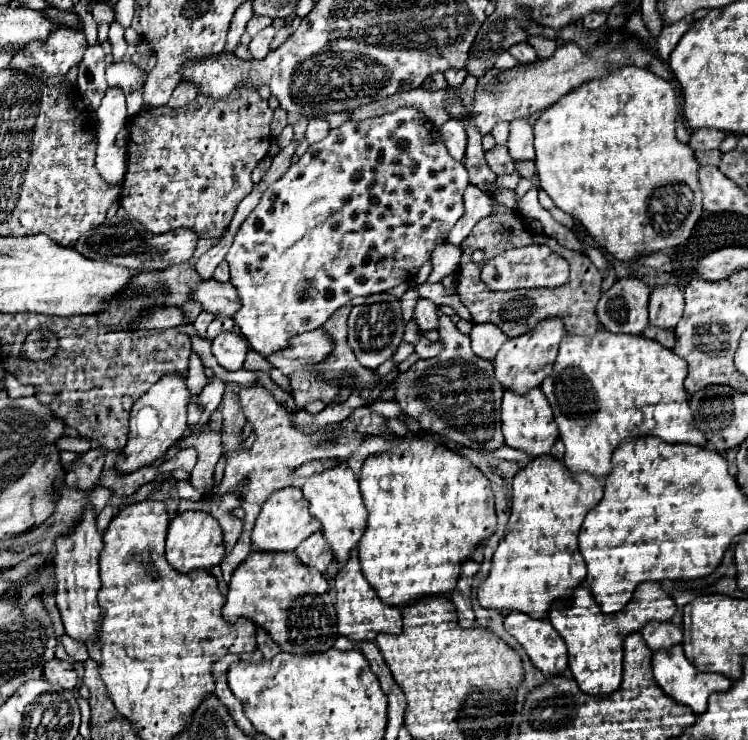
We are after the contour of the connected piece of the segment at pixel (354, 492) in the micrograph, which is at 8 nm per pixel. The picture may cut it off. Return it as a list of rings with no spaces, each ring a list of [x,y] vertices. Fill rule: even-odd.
[[[338,463],[332,469],[316,473],[306,479],[300,487],[302,495],[308,503],[308,511],[322,523],[322,533],[332,547],[332,553],[340,563],[348,561],[350,549],[358,545],[364,529],[366,529],[366,507],[362,503],[362,495],[358,489],[358,479],[354,471],[346,463]]]

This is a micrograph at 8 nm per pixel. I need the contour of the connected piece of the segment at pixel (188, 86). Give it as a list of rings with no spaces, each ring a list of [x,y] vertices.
[[[180,83],[174,89],[174,93],[172,93],[170,101],[168,101],[168,107],[184,107],[184,105],[190,105],[196,99],[196,95],[198,95],[198,91],[192,87],[192,83]]]

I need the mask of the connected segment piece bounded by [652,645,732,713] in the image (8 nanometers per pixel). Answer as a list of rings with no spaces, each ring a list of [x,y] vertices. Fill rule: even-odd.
[[[674,645],[672,649],[660,649],[654,651],[652,655],[652,671],[654,671],[654,679],[660,685],[660,689],[670,695],[674,701],[688,705],[694,713],[704,713],[706,711],[706,703],[708,703],[708,695],[714,691],[726,691],[732,681],[720,673],[702,673],[696,671],[696,667],[692,667],[692,663],[688,663],[688,659],[684,657],[682,645]]]

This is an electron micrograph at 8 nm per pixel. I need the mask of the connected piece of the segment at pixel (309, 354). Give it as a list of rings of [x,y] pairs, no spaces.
[[[316,329],[312,333],[292,337],[292,347],[284,347],[284,351],[276,351],[276,355],[268,355],[268,361],[278,367],[284,375],[294,373],[296,369],[318,363],[332,351],[332,339]]]

